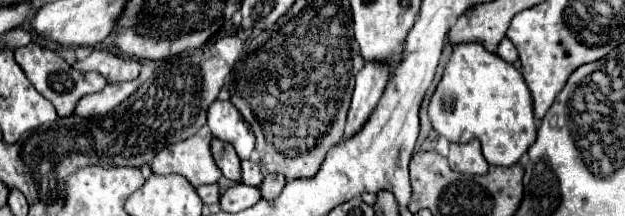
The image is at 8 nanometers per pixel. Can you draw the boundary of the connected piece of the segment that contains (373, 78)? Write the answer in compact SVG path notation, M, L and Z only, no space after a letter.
M366 64L356 74L356 88L352 94L344 138L352 138L362 130L366 120L374 112L378 100L382 98L384 88L386 88L386 72L382 72L382 68L374 68L374 64Z

